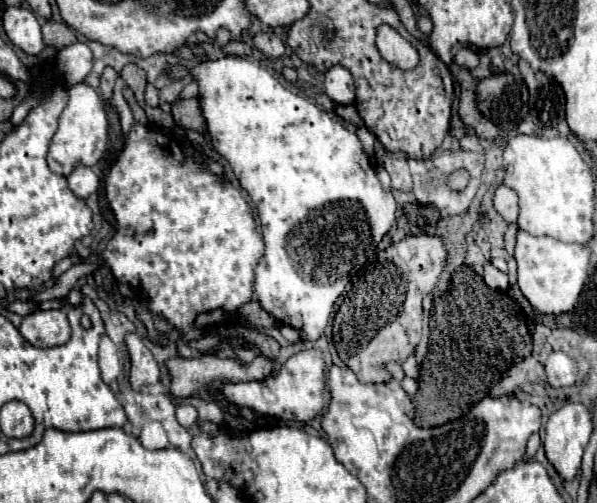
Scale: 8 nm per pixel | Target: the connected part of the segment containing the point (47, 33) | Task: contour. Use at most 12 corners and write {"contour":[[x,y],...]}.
{"contour":[[55,20],[43,24],[47,46],[61,50],[77,42],[67,24]]}

